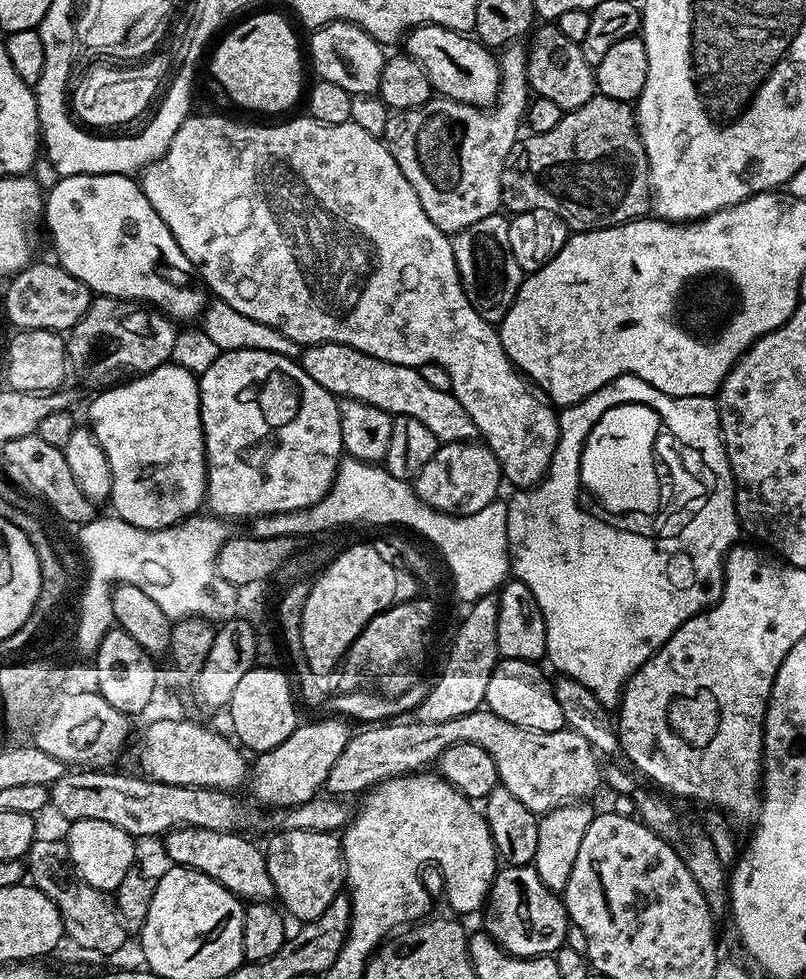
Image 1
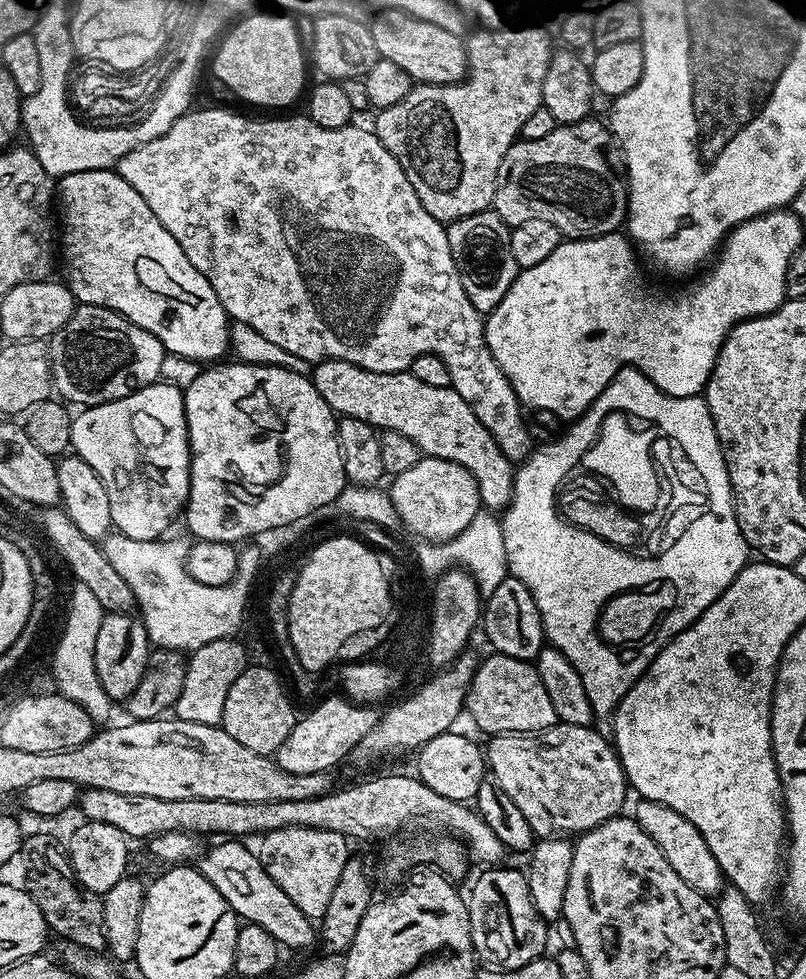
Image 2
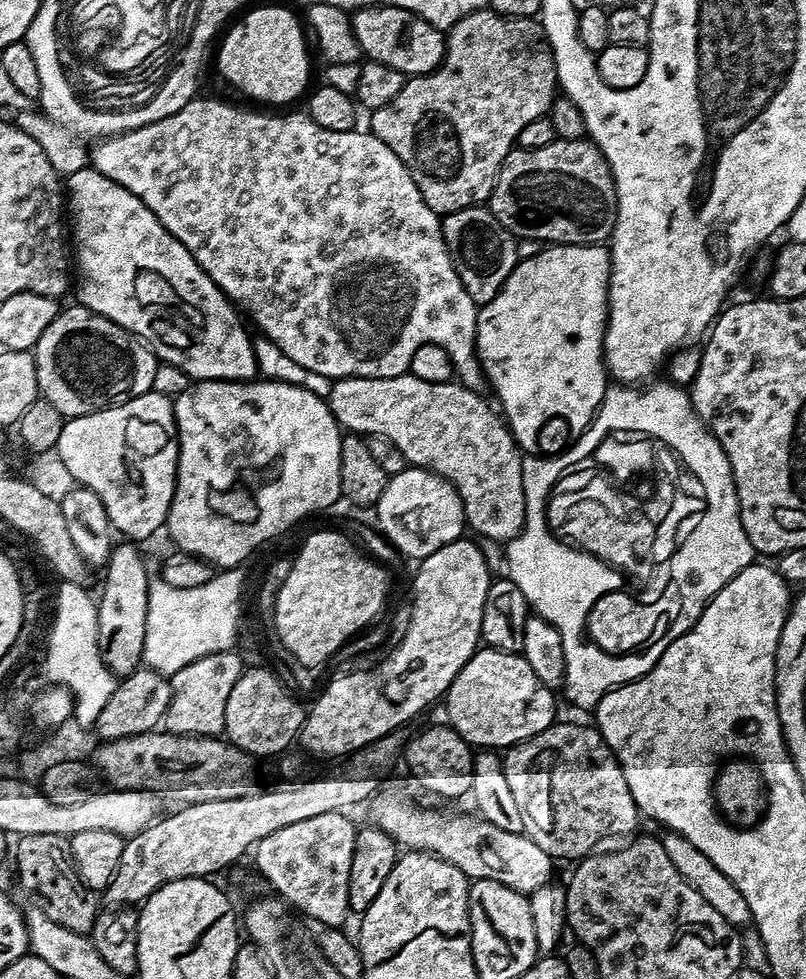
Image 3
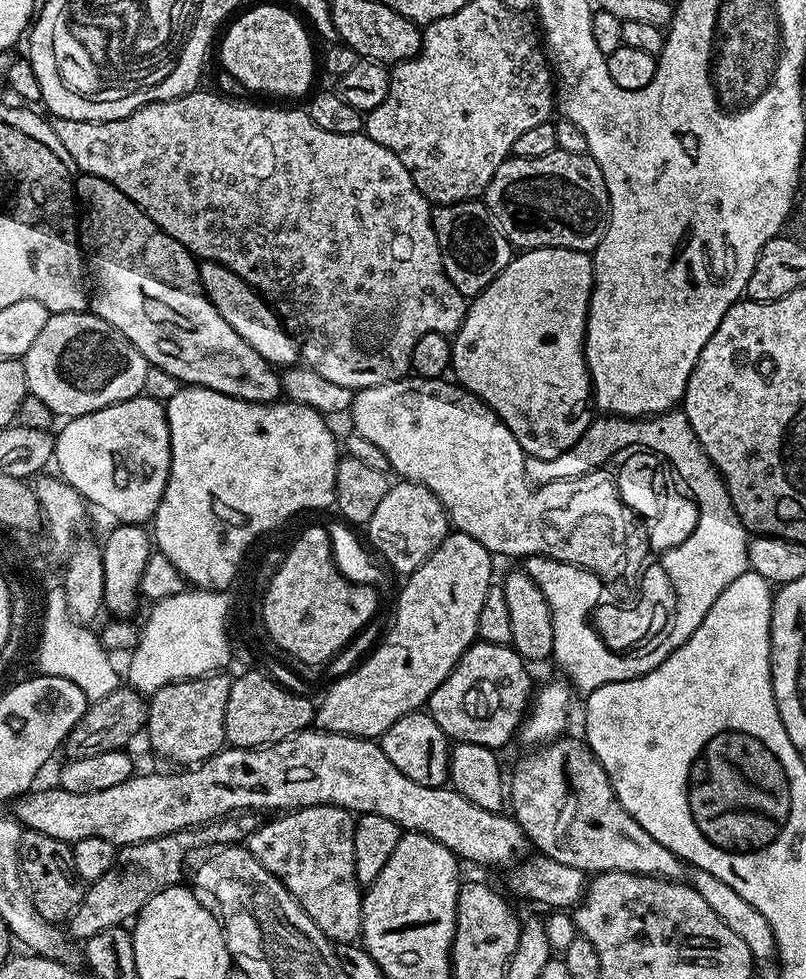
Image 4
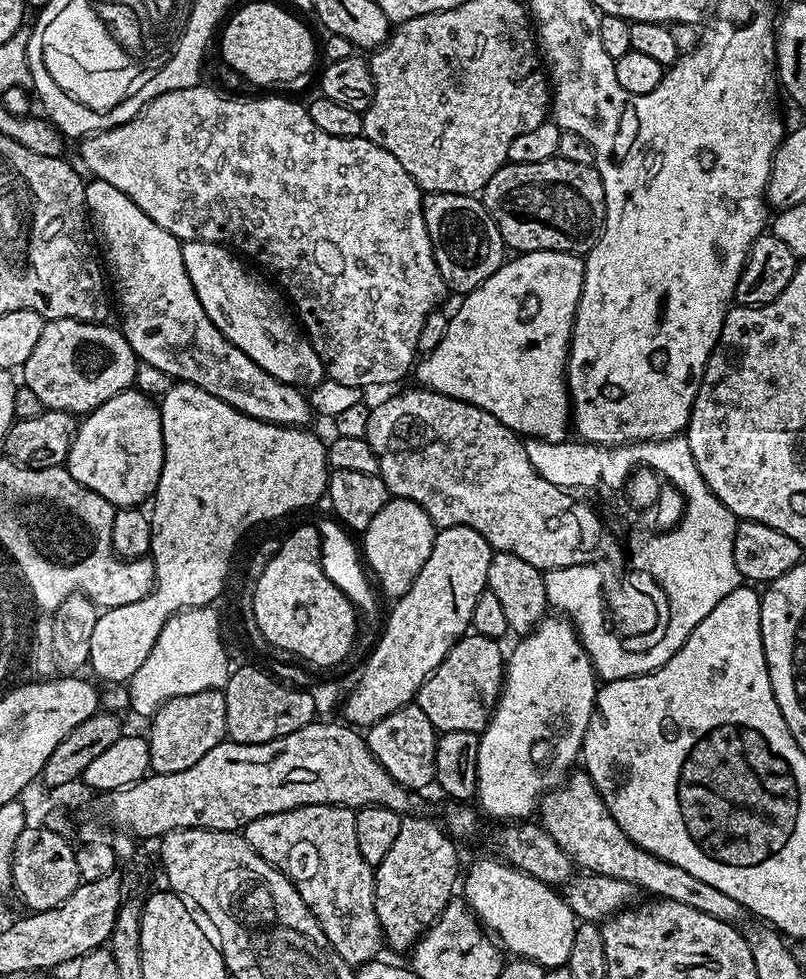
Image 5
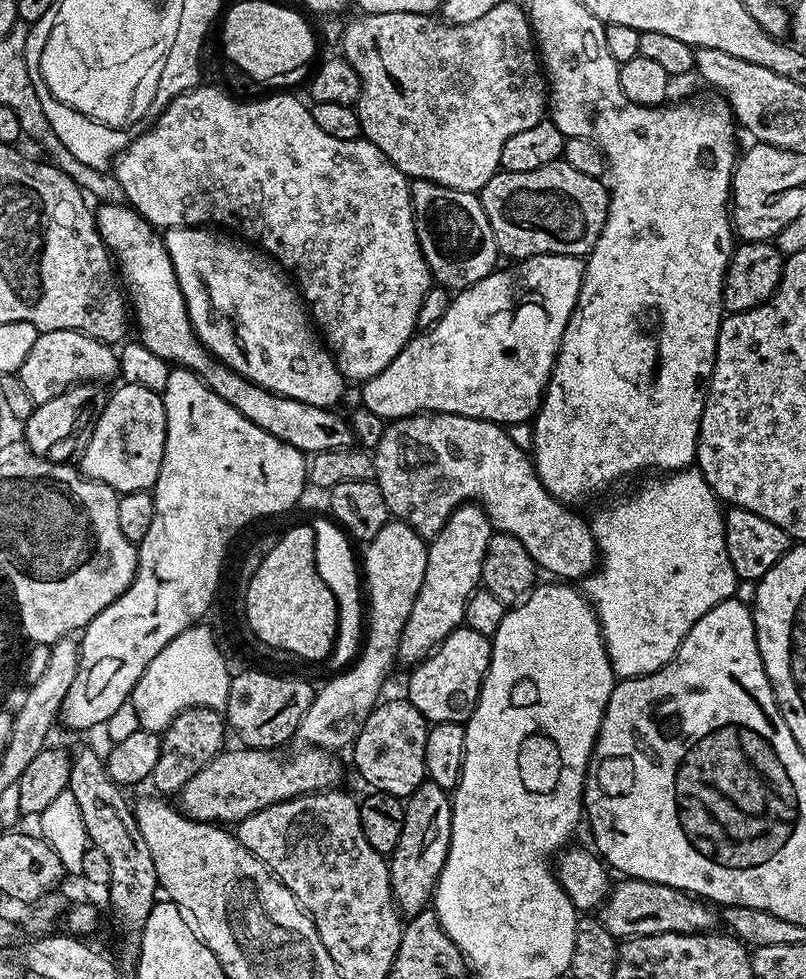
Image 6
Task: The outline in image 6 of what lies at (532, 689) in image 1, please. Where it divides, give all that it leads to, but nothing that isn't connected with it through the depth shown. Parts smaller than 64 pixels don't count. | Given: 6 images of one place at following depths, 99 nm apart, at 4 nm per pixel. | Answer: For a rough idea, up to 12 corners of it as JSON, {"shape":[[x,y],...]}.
{"shape":[[463,626],[411,669],[432,724],[472,716],[492,641]]}

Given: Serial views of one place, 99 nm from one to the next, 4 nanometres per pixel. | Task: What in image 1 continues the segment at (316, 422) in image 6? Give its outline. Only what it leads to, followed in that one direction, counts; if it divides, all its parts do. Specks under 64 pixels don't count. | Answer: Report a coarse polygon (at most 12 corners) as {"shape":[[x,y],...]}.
{"shape":[[131,175],[62,176],[43,223],[97,296],[194,321],[206,289]]}

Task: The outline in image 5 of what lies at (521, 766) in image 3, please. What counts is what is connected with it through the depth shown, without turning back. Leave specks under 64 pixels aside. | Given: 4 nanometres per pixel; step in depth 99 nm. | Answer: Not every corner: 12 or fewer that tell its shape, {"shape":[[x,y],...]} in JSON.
{"shape":[[588,773],[543,793],[540,827],[588,874],[740,924],[747,909],[637,847]]}

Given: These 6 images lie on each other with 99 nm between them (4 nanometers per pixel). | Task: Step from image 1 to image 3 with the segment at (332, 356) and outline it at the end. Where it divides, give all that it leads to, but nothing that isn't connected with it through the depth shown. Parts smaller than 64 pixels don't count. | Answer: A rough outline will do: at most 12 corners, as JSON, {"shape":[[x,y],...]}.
{"shape":[[333,380],[341,429],[449,480],[488,542],[524,525],[522,453],[459,382]]}

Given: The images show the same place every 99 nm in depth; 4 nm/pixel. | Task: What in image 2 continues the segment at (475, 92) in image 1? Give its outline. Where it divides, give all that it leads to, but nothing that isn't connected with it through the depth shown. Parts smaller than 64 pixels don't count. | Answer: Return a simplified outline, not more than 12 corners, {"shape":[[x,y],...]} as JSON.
{"shape":[[397,8],[370,27],[381,60],[422,84],[468,75],[465,41]]}

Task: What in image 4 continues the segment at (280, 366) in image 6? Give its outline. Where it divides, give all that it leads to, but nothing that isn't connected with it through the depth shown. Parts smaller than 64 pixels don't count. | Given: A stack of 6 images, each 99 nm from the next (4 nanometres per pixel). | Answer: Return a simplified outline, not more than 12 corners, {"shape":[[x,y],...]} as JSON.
{"shape":[[205,263],[202,287],[234,334],[269,364],[297,345],[275,311],[226,266]]}

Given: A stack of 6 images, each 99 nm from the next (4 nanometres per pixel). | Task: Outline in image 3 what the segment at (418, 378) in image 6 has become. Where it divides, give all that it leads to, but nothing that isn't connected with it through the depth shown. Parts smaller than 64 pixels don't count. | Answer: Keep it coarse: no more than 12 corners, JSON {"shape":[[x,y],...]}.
{"shape":[[553,244],[476,313],[516,447],[596,416],[612,257]]}

